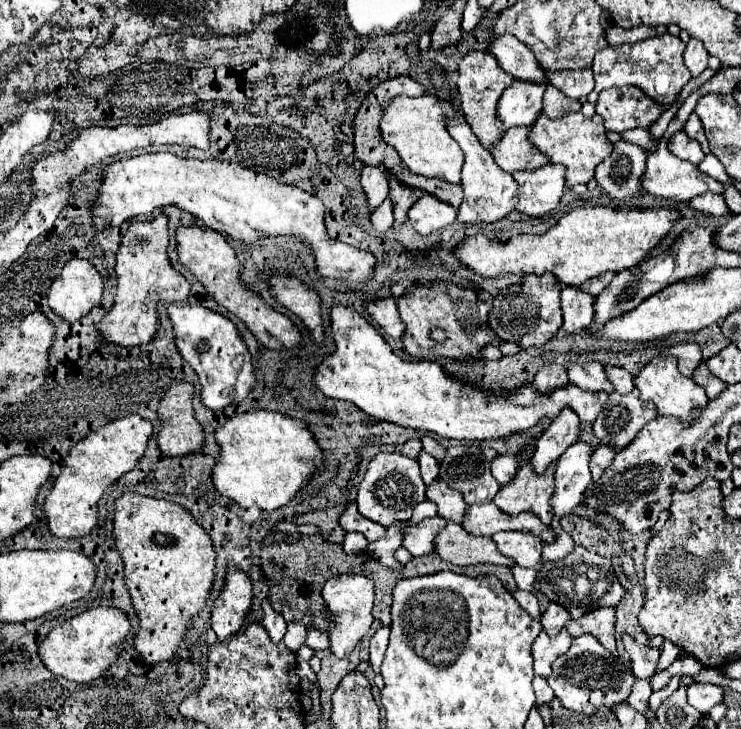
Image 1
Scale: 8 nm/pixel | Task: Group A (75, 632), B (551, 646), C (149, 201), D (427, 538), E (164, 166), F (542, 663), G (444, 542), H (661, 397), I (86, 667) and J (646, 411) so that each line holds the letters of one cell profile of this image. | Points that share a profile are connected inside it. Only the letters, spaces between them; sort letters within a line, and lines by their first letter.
A I
B F
C E
D
G
H
J

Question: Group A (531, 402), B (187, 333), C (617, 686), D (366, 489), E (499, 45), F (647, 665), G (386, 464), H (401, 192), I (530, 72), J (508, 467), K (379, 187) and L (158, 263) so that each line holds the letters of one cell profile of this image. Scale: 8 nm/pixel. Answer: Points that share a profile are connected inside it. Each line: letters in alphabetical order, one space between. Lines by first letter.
A
B
C
D G
E I
F
H
J
K
L

